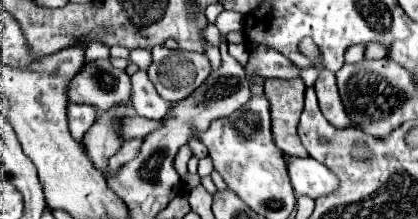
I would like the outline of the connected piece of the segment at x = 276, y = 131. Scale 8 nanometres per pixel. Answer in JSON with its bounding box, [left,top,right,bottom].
[267,80,307,158]

